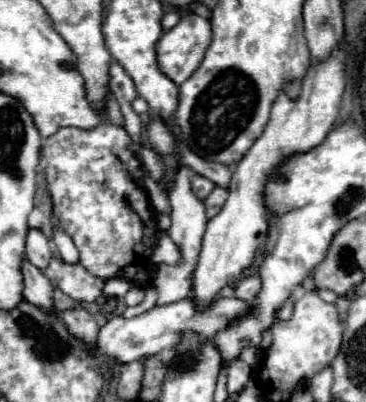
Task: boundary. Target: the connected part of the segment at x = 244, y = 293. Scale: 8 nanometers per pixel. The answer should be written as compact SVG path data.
M251 275L251 277L245 277L245 279L241 279L241 281L237 283L237 287L235 287L235 295L237 295L239 299L251 301L251 299L259 293L259 287L261 287L261 283L259 283L259 275Z

